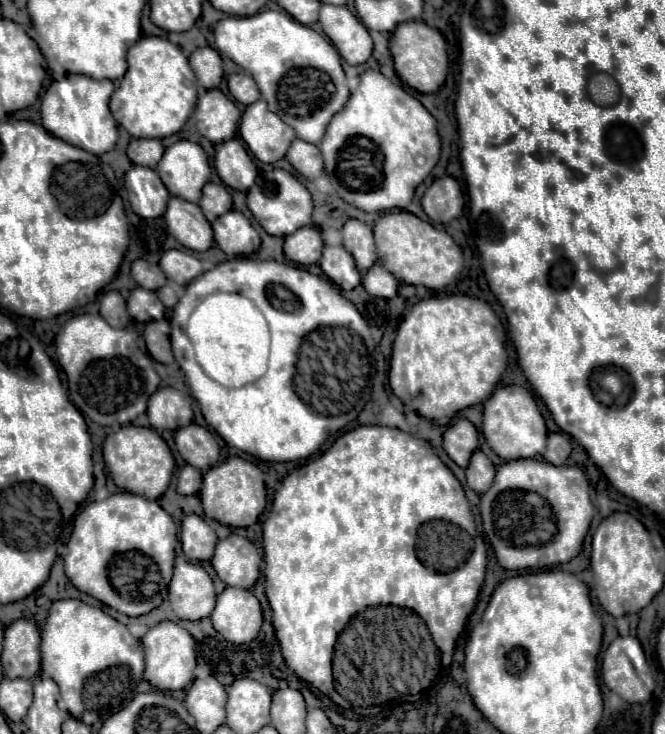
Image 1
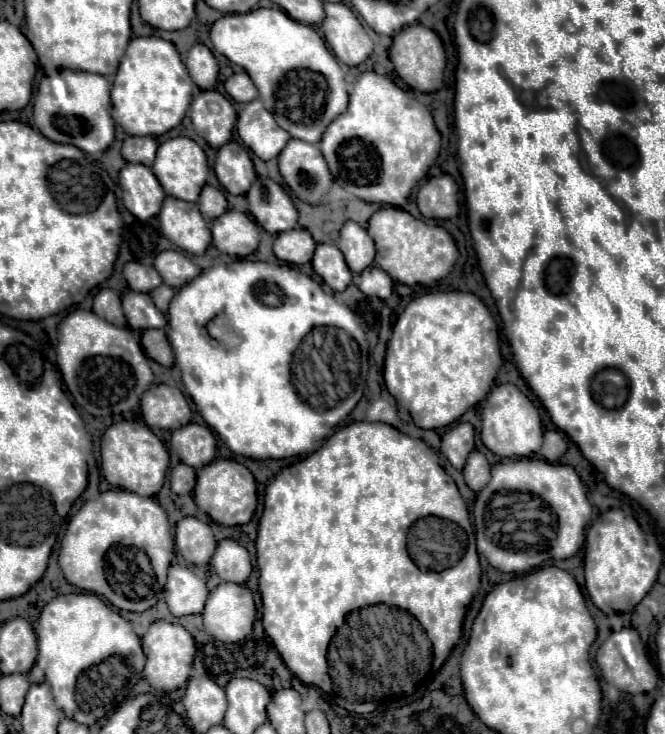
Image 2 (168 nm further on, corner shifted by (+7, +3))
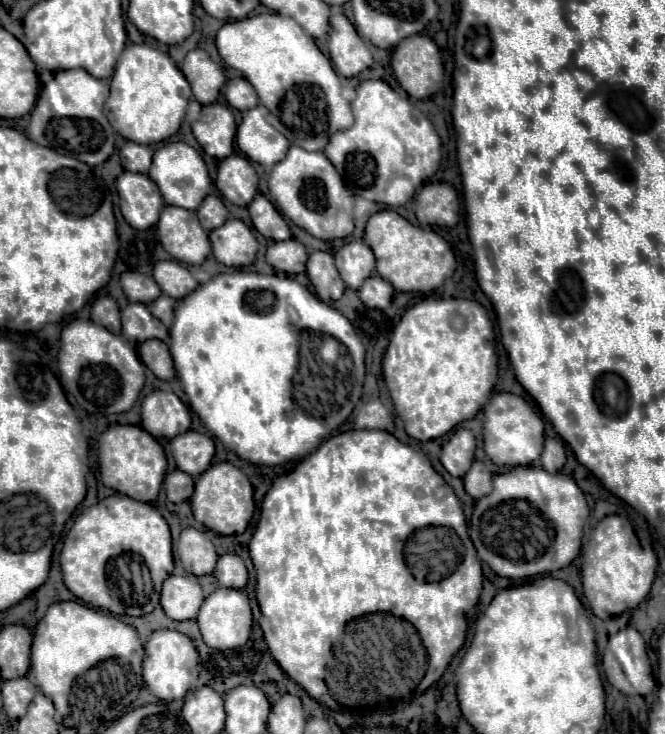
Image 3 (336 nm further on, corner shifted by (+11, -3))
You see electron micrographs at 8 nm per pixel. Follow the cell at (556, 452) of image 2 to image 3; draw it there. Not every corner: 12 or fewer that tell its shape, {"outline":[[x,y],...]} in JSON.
{"outline":[[556,438],[544,442],[542,468],[560,472],[566,464],[564,444]]}

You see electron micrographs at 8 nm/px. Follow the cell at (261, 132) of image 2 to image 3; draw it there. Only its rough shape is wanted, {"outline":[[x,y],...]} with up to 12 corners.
{"outline":[[260,104],[242,114],[236,144],[254,162],[274,166],[290,142]]}

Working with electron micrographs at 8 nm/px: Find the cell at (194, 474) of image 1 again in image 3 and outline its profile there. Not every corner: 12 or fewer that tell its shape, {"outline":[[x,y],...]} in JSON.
{"outline":[[174,470],[166,476],[168,500],[190,500],[194,480]]}

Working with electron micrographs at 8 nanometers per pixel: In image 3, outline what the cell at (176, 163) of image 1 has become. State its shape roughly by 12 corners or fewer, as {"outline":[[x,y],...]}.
{"outline":[[186,142],[158,148],[148,176],[166,204],[196,210],[208,168]]}

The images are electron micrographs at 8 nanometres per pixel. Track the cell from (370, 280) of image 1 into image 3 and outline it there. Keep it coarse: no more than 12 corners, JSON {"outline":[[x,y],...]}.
{"outline":[[370,276],[358,292],[366,306],[386,310],[394,294],[380,276]]}

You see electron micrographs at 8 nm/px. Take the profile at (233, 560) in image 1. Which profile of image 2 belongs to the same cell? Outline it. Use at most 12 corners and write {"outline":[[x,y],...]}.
{"outline":[[232,538],[218,542],[210,566],[220,580],[246,584],[248,550]]}

